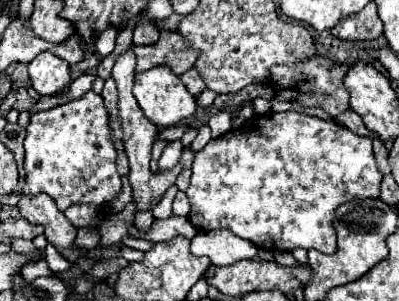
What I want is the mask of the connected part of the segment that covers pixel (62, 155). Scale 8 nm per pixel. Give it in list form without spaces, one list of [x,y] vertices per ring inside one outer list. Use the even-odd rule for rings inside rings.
[[[89,91],[77,101],[31,115],[25,137],[25,185],[21,195],[47,193],[59,211],[77,203],[107,205],[121,191],[121,177],[115,167],[117,149],[109,127],[103,97]]]

